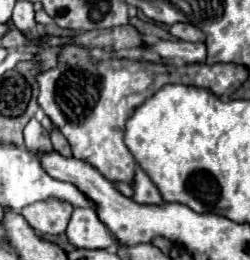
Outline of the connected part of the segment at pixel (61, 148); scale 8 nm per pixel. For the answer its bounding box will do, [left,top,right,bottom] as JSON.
[50,126,72,156]

